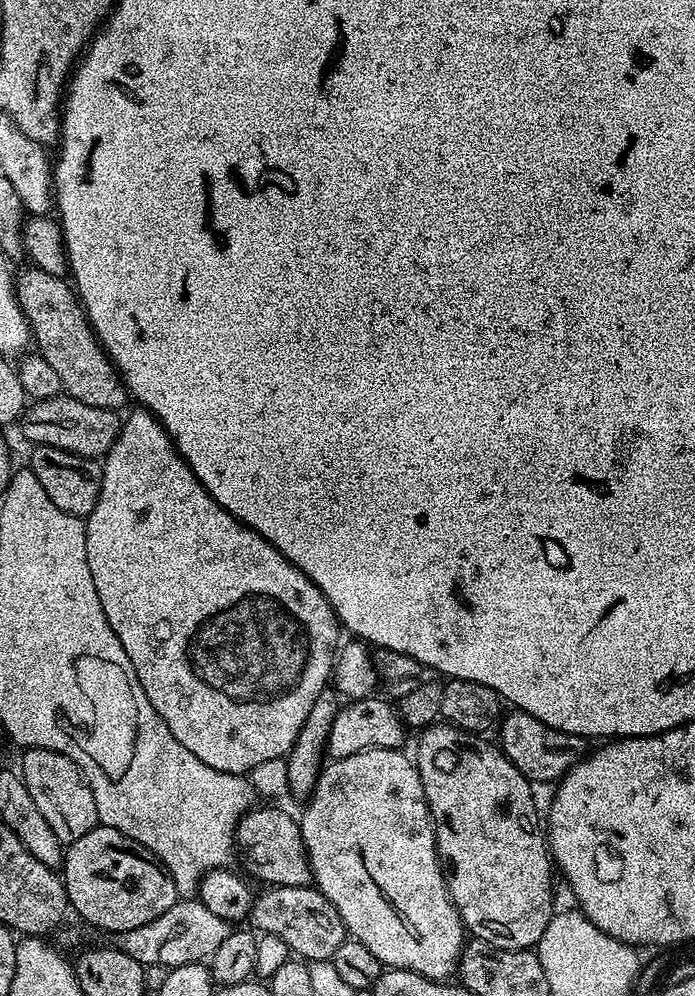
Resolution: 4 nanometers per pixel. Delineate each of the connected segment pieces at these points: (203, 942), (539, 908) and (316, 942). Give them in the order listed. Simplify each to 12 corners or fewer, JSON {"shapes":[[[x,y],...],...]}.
{"shapes":[[[198,898],[115,933],[140,964],[211,961],[233,930]],[[437,722],[414,763],[465,929],[535,949],[554,861],[533,781]],[[269,887],[250,924],[305,962],[346,939],[319,888]]]}

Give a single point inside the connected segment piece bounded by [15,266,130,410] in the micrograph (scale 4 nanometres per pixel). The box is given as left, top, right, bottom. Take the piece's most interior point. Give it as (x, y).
(61, 331)

